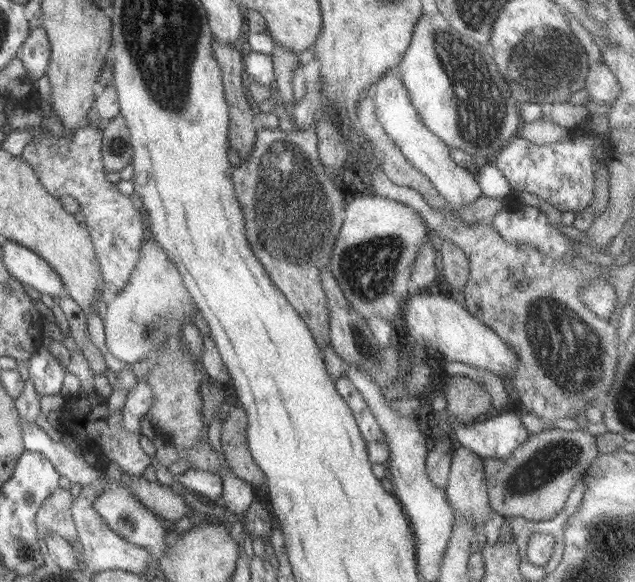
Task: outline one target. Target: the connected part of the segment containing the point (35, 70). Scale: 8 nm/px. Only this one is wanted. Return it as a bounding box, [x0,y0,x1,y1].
[17,27,50,82]

